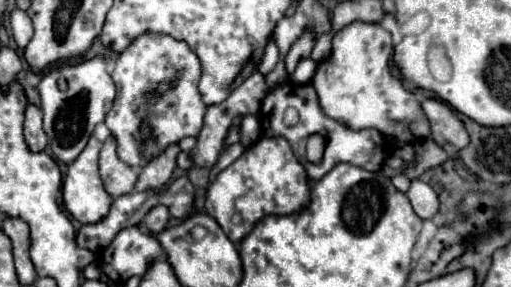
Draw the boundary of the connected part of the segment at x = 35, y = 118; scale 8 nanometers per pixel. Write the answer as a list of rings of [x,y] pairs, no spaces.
[[[27,105],[25,109],[25,141],[29,145],[29,149],[33,153],[39,153],[47,147],[47,135],[43,131],[43,121],[41,121],[41,109],[37,109],[35,105]]]

